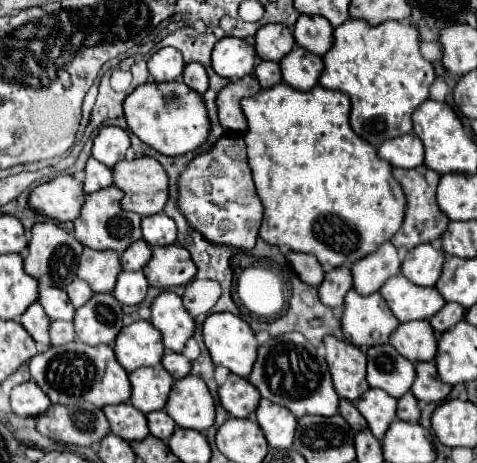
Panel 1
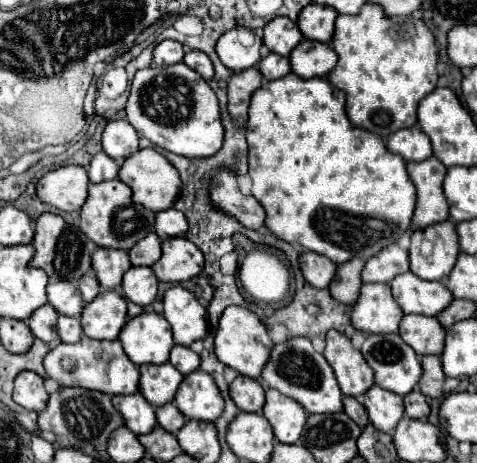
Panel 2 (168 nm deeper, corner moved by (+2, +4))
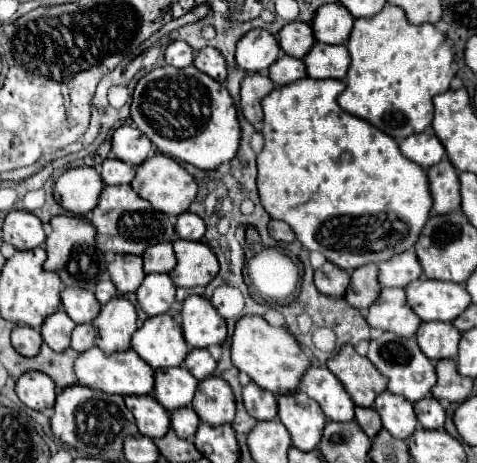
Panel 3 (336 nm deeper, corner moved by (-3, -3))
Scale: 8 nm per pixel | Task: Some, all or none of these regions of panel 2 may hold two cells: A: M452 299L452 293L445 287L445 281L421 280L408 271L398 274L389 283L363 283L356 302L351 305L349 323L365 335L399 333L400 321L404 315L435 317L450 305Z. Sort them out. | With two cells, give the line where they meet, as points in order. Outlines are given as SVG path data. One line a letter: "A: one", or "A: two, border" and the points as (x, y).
A: two, border (389, 283), (391, 296), (405, 314)

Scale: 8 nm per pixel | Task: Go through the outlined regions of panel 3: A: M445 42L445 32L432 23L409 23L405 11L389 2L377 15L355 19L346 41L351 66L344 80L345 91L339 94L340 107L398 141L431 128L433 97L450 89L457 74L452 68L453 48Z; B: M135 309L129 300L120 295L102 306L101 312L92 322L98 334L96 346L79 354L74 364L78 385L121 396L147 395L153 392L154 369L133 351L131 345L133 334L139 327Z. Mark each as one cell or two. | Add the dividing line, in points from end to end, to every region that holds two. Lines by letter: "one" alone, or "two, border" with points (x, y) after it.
A: one
B: two, border (95, 346), (98, 346), (105, 353), (132, 348)

